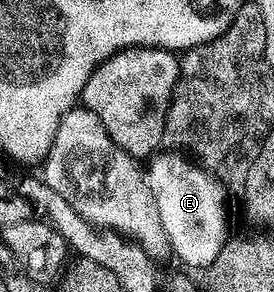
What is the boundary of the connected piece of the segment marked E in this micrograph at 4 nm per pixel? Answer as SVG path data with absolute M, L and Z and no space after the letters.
M174 150L155 155L149 164L146 181L152 190L152 198L156 198L160 222L164 222L169 251L174 251L188 267L204 270L214 261L216 254L220 254L228 239L226 189L215 176Z

